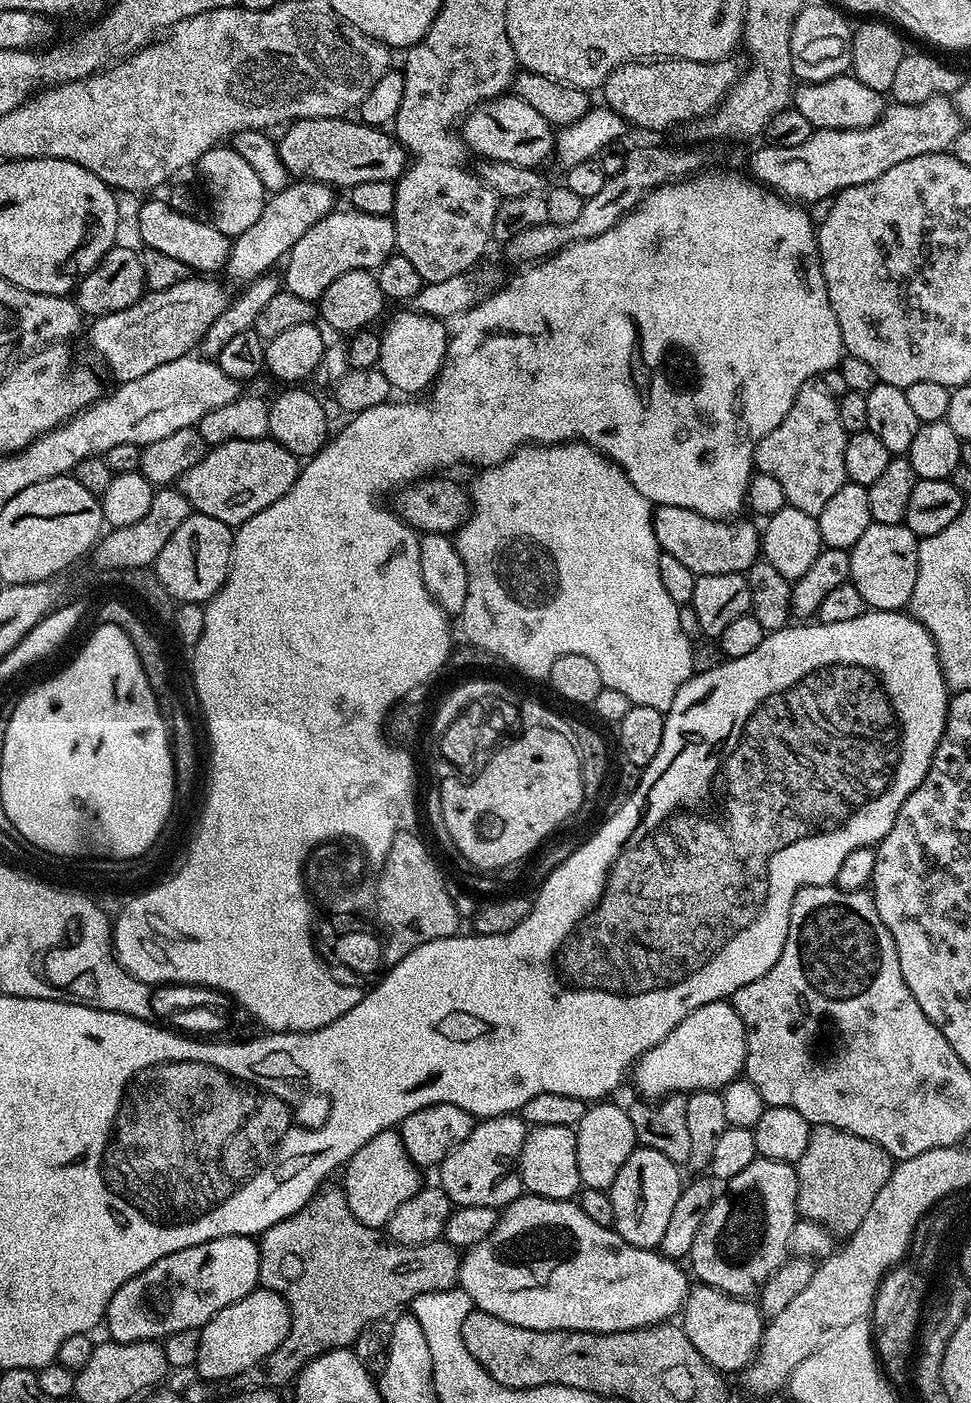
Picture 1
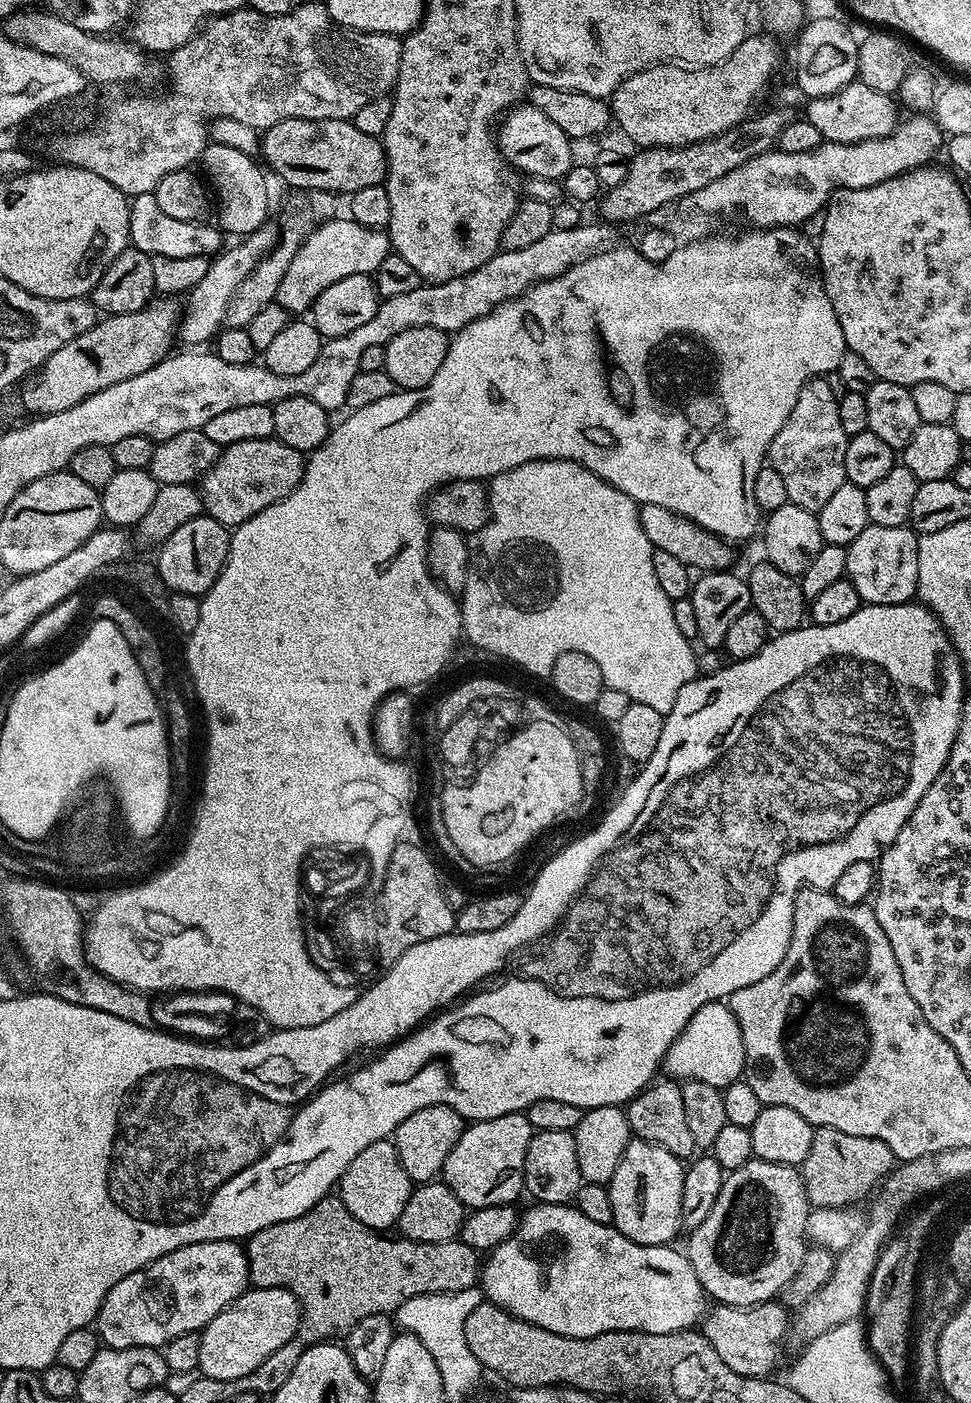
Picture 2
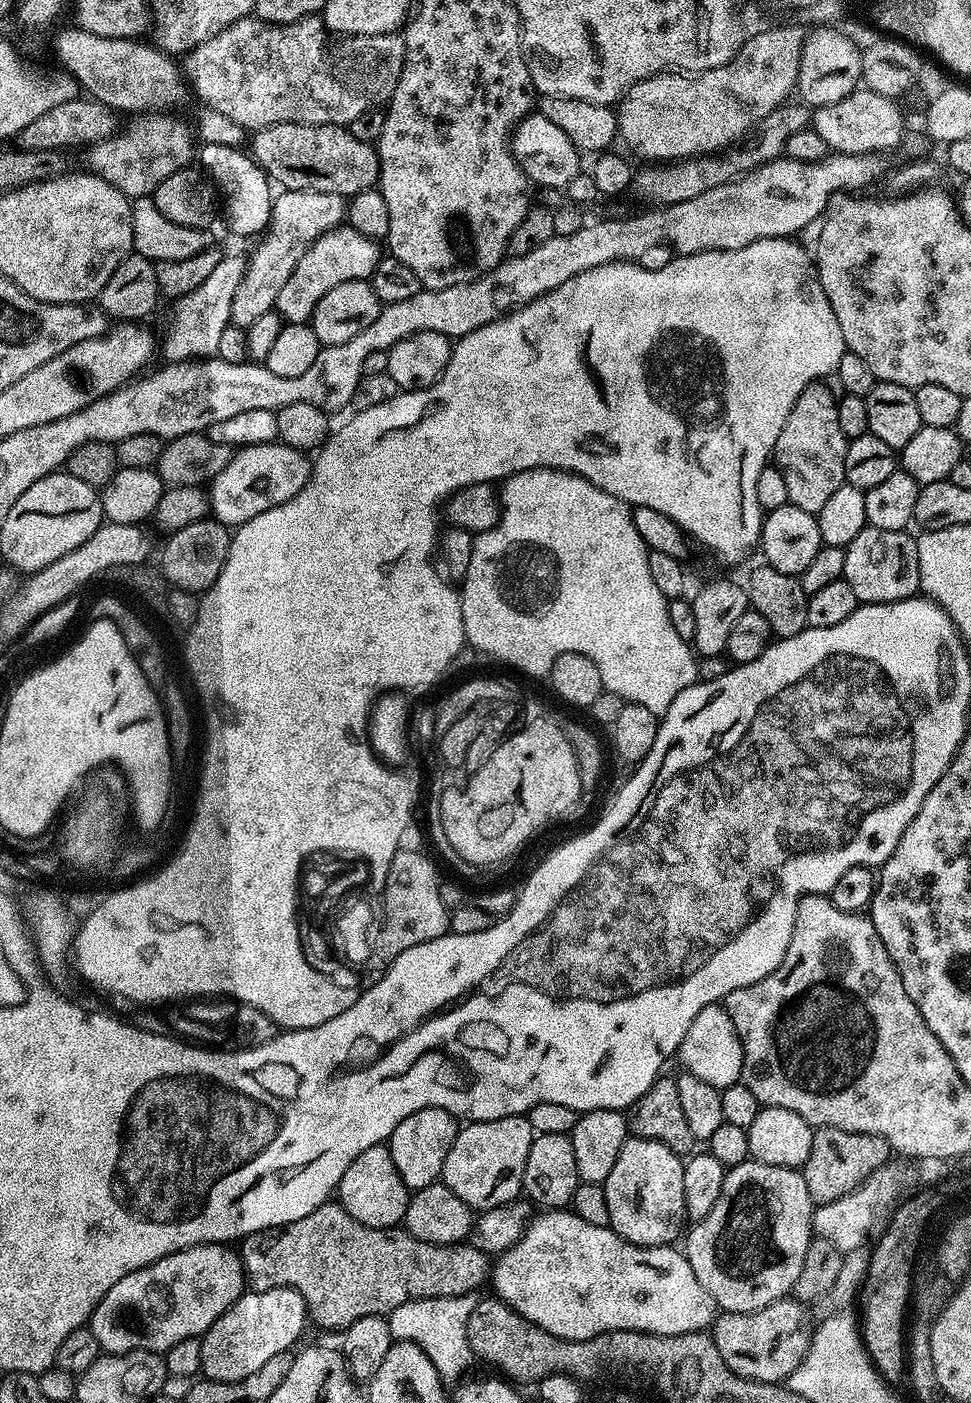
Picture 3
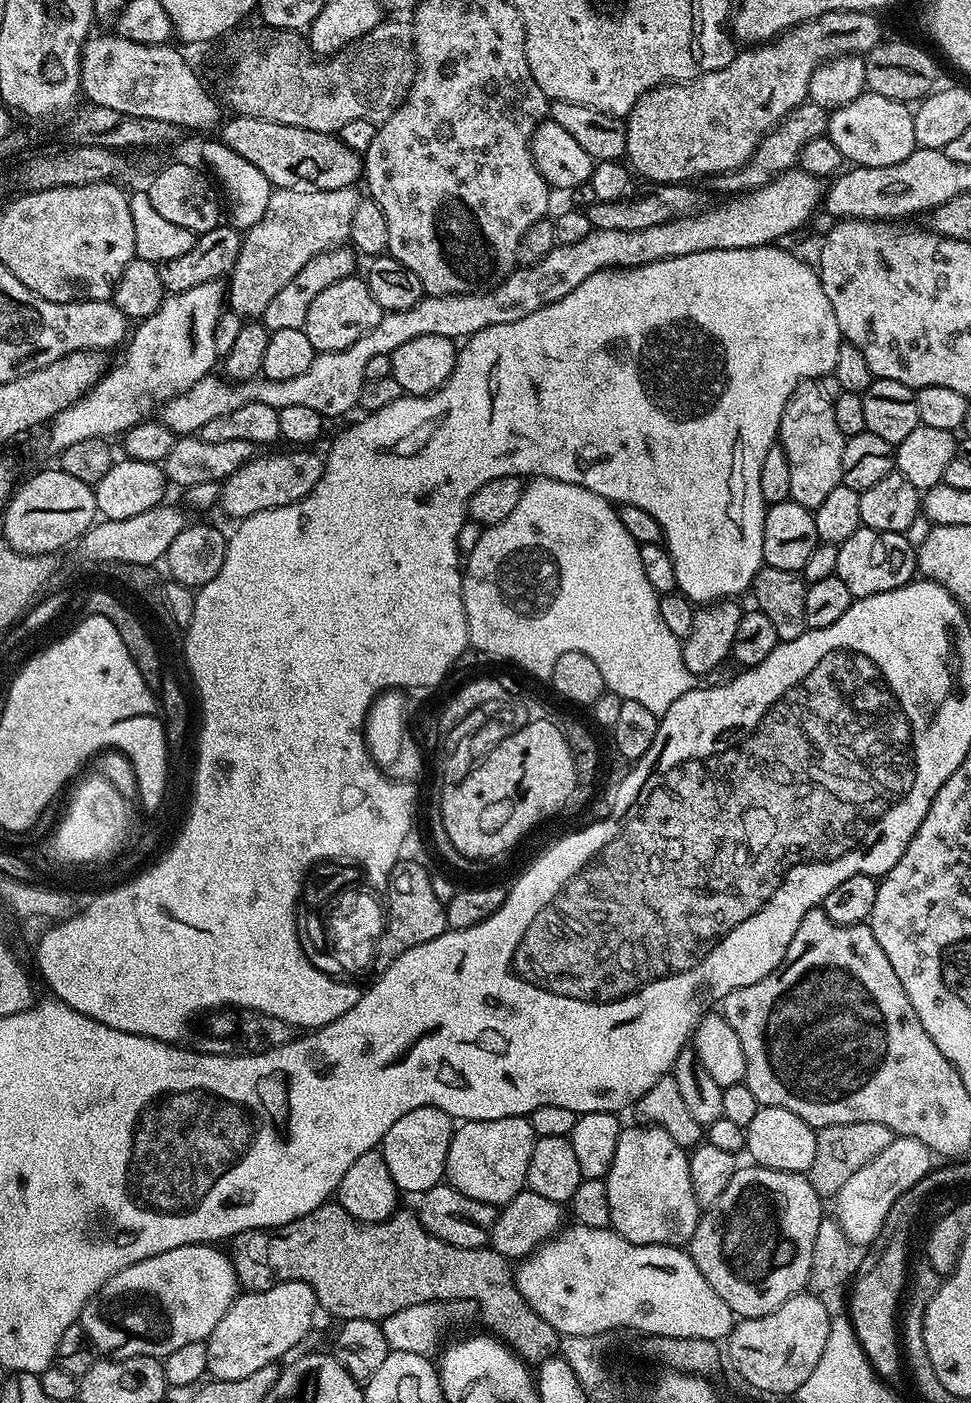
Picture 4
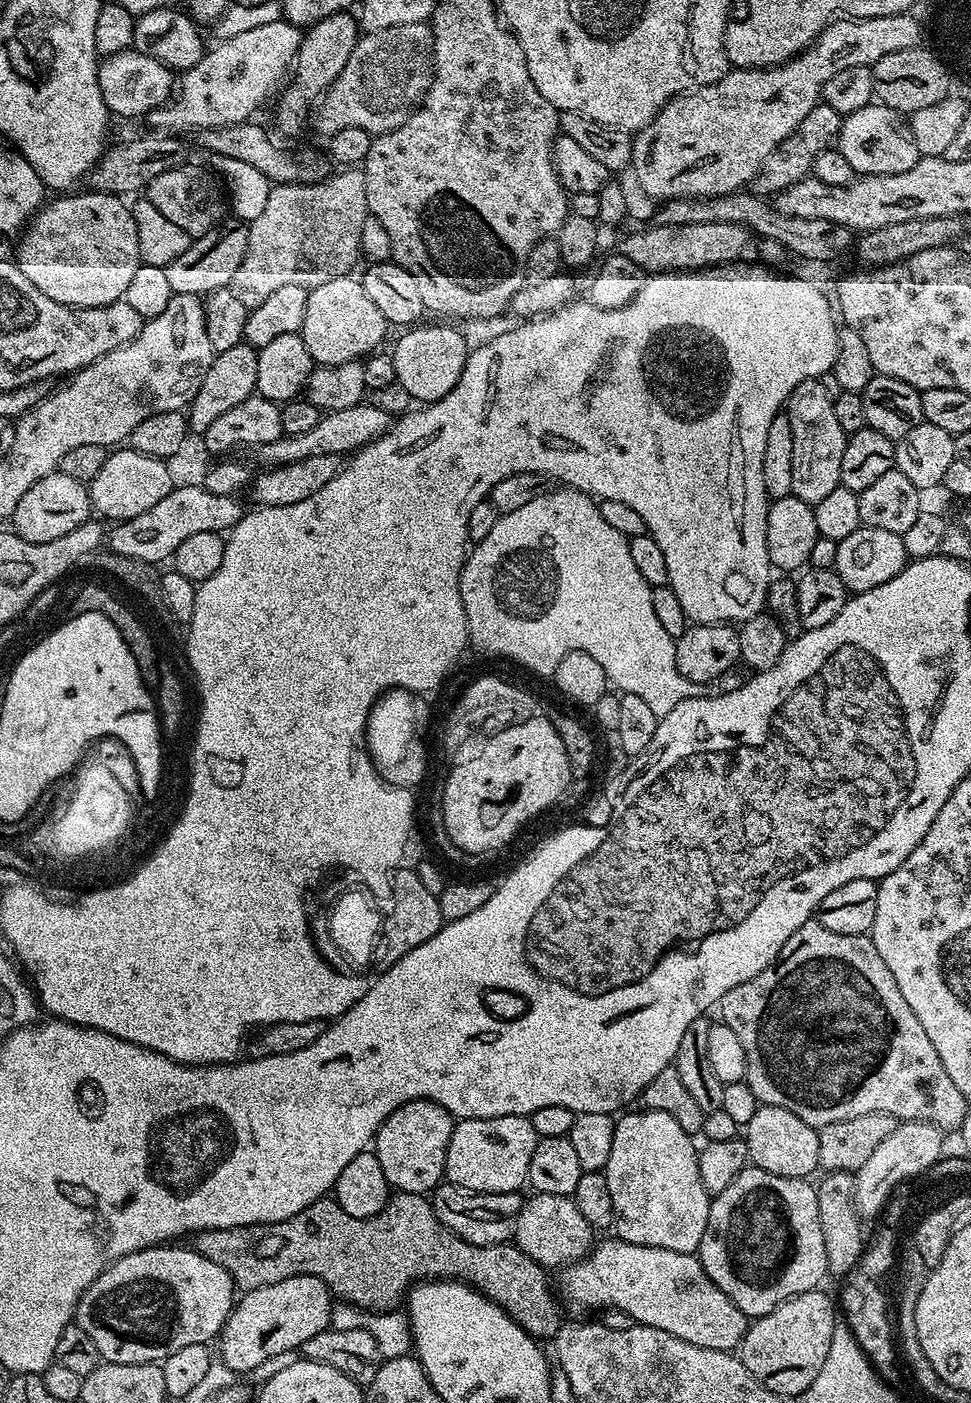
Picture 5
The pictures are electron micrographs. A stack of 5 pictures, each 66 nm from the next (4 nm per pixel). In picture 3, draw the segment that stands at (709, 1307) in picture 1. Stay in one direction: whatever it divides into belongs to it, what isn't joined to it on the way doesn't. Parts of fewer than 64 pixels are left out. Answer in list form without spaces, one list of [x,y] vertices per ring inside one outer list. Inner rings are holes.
[[[785,1298],[757,1312],[726,1312],[717,1315],[711,1329],[712,1341],[722,1354],[722,1362],[734,1374],[757,1380],[763,1384],[787,1381],[808,1353],[812,1345],[805,1305],[795,1298]]]

